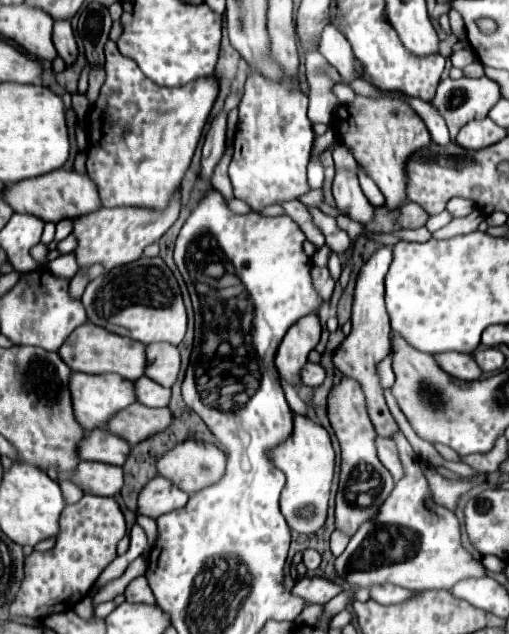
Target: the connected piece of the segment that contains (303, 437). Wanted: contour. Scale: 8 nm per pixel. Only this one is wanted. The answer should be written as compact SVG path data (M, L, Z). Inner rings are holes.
M294 415L294 429L290 437L280 445L272 447L268 455L270 455L270 461L278 469L282 469L282 473L286 475L286 487L282 489L282 495L280 495L280 509L290 529L304 535L316 533L326 521L330 485L334 477L334 449L332 449L328 431L306 415ZM304 507L312 507L310 519L300 519L298 513Z

